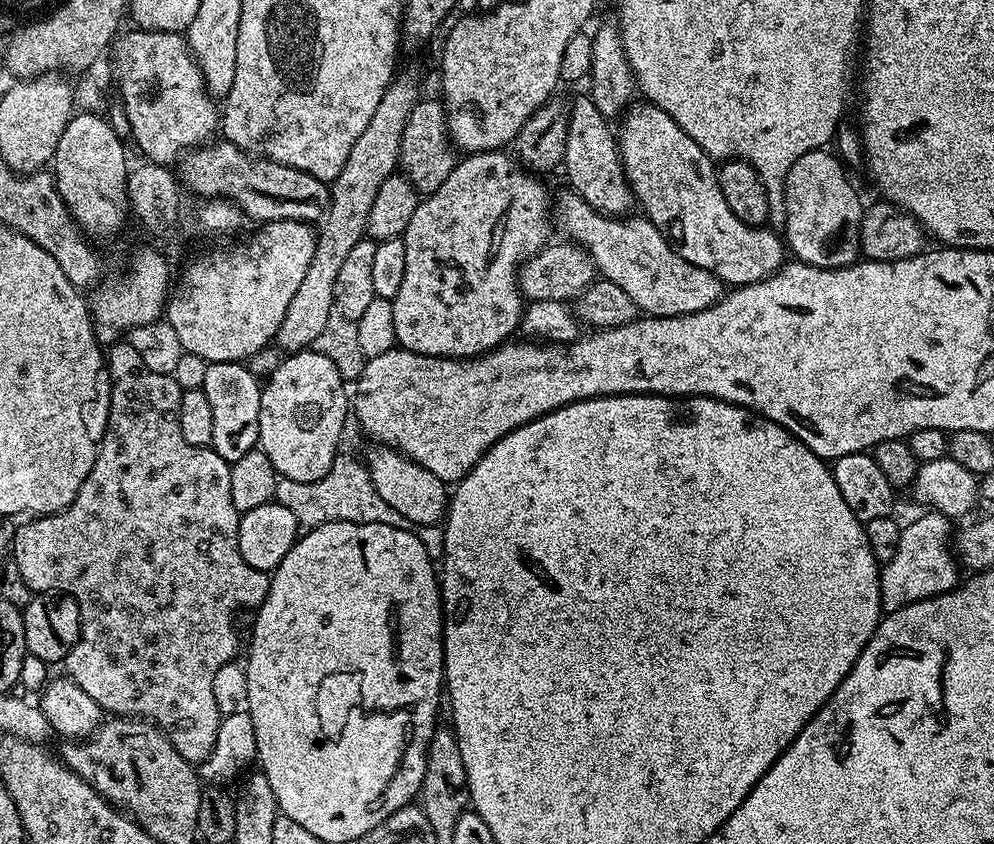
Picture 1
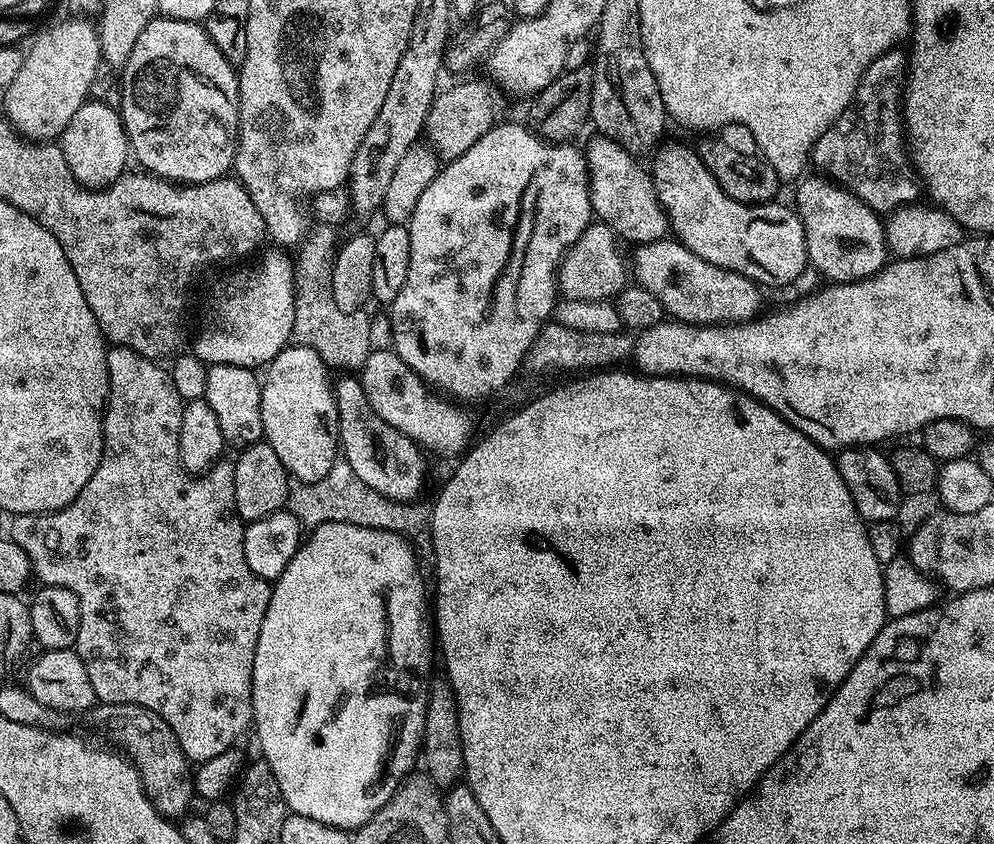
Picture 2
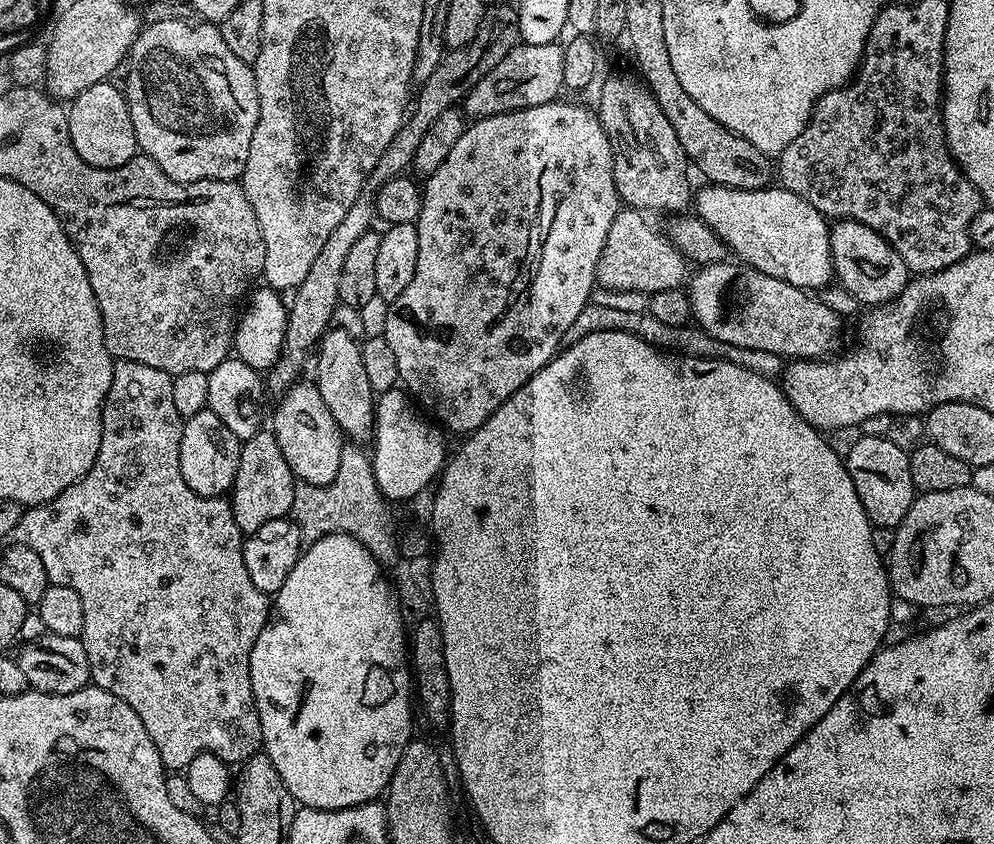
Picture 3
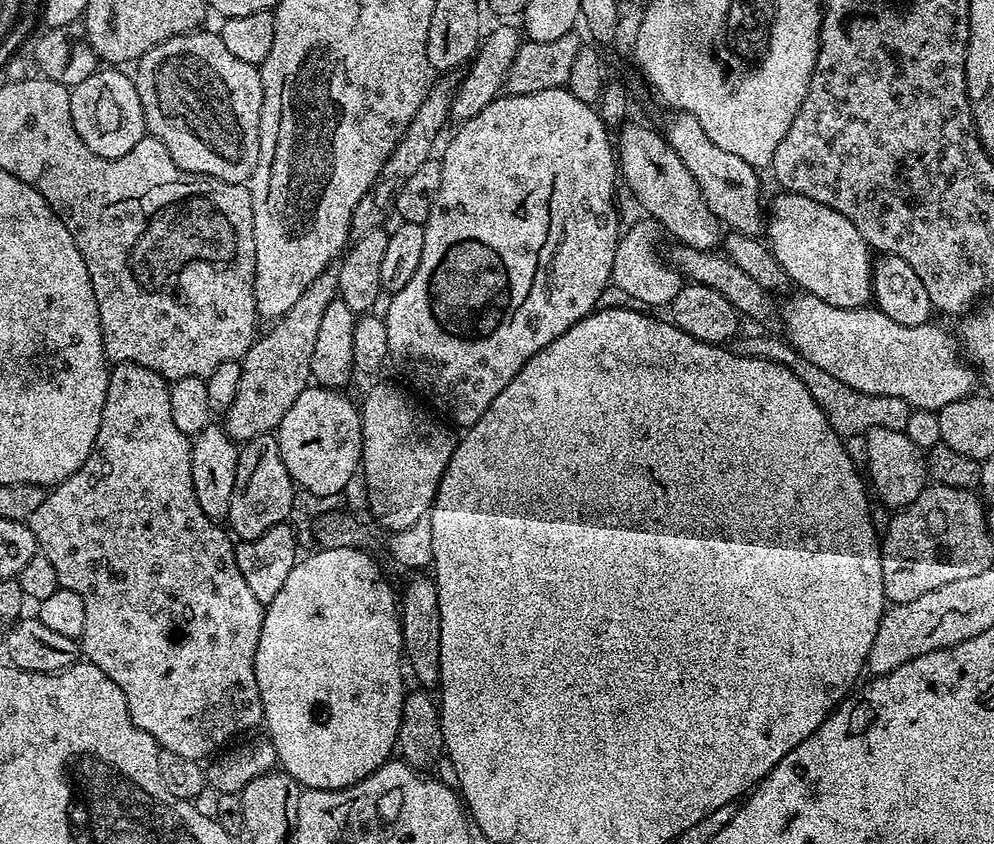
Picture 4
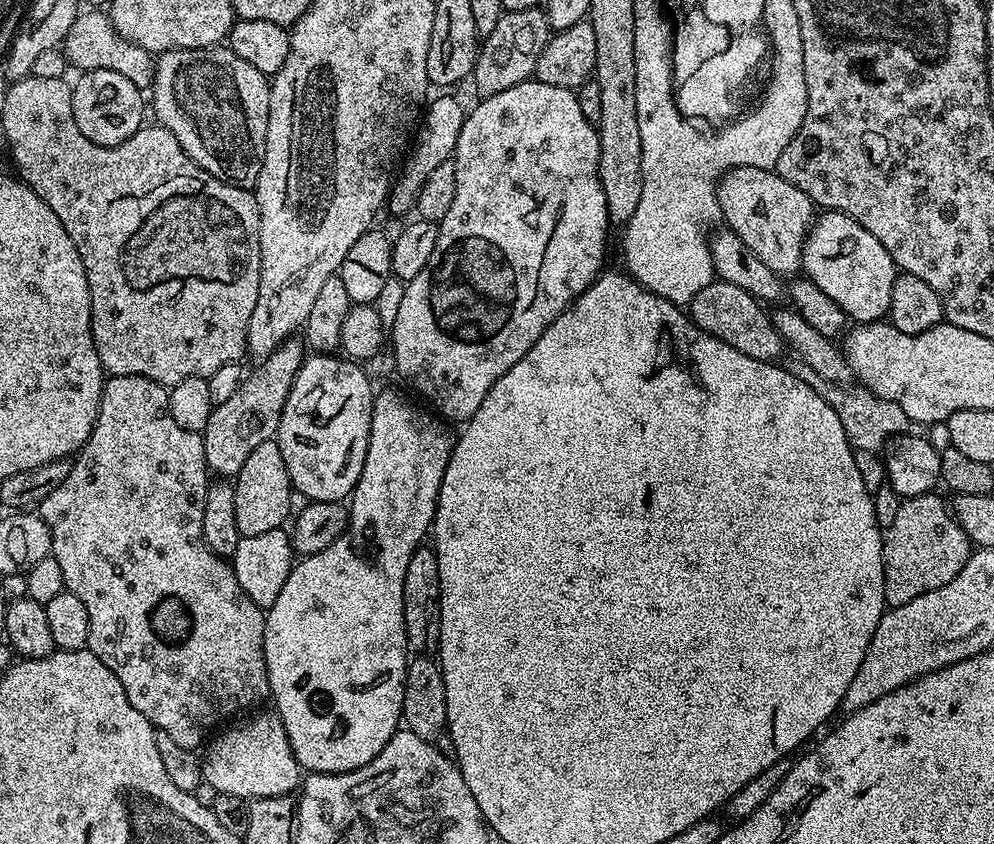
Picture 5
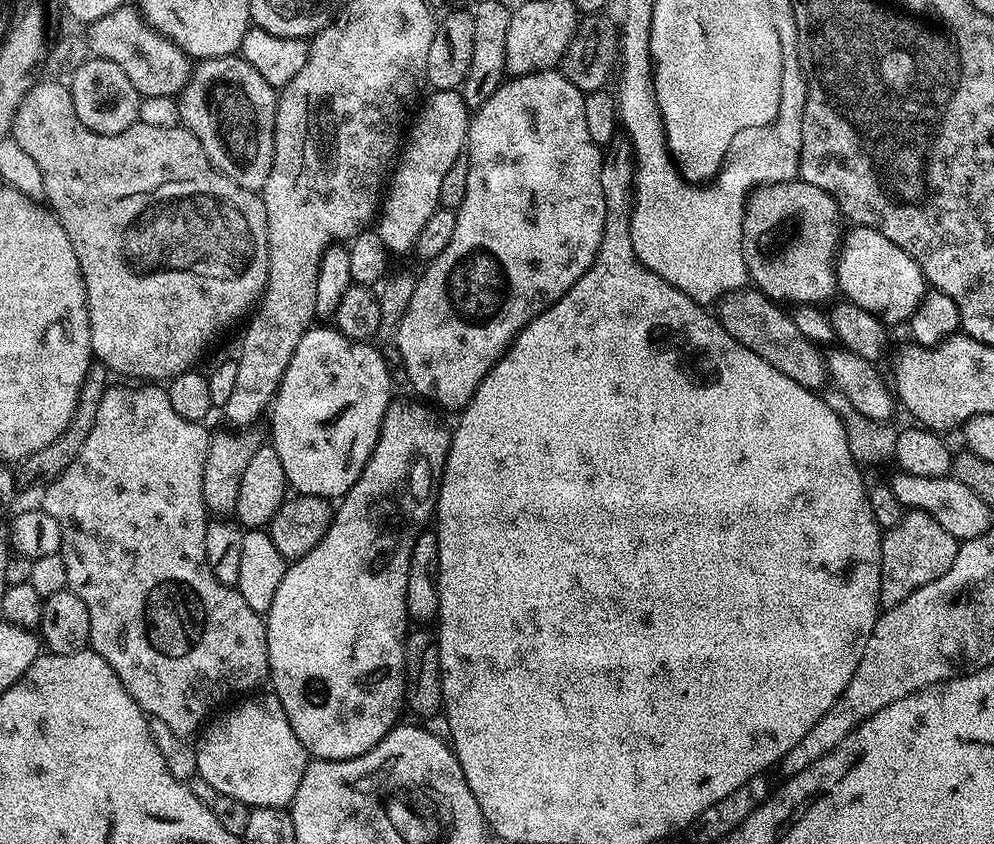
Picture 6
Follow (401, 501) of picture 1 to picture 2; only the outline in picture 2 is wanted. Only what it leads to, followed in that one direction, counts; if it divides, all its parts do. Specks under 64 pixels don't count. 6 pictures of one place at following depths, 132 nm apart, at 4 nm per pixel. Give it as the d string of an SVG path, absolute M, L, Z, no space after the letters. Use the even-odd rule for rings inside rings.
M344 374L340 381L337 379L334 391L340 431L339 451L350 470L359 480L366 482L370 490L378 490L378 494L386 498L415 501L424 484L425 453L420 445L378 418L378 414L370 406L370 398L366 398L366 390L355 375Z

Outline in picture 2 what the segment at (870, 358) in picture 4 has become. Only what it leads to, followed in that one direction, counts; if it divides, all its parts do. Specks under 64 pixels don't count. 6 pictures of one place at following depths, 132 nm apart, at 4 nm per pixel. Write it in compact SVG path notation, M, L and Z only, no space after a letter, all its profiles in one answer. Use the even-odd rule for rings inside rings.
M675 238L639 245L635 249L634 280L639 287L650 290L662 302L665 313L681 324L729 326L747 324L760 312L761 285L737 272L714 266Z

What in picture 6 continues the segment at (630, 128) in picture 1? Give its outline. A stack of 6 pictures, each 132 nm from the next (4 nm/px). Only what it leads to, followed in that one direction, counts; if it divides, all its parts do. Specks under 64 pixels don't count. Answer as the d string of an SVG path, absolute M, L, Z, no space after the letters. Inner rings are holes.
M859 226L849 229L836 262L836 283L842 296L844 292L843 299L874 314L888 326L911 321L926 293L926 281L918 262L890 242L890 238L878 234L878 230Z

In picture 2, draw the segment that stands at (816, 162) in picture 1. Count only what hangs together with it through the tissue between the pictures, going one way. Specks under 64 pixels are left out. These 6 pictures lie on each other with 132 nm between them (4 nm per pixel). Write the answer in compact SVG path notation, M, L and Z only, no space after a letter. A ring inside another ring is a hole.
M820 174L811 175L805 175L795 185L794 201L802 230L806 234L809 265L813 269L816 267L828 282L849 284L855 280L868 280L876 272L882 271L890 260L881 217L839 184L832 183Z

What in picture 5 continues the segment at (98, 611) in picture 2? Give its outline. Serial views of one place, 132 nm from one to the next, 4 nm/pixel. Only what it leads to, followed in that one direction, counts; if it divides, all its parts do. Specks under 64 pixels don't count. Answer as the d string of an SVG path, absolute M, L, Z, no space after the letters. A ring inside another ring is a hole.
M108 376L108 377L107 377L107 379L105 379L105 381L104 381L104 389L103 389L103 390L102 390L102 394L101 394L101 395L100 395L100 409L99 409L99 410L98 410L98 414L97 414L97 415L96 415L96 421L95 421L95 422L94 422L94 426L93 426L93 427L92 427L92 433L91 433L91 434L90 434L90 438L89 438L89 439L88 439L88 440L87 440L87 442L85 442L85 443L84 443L84 447L83 447L83 448L81 448L81 449L80 449L80 451L79 451L79 453L78 453L78 455L77 455L77 456L76 456L76 457L75 457L75 459L73 459L73 460L72 460L72 469L71 469L71 470L70 470L70 474L66 474L66 482L62 482L62 486L58 486L58 490L53 490L53 491L52 491L52 492L51 492L51 493L50 493L50 495L49 495L49 496L47 496L47 497L46 497L46 499L45 499L45 500L43 500L43 501L42 501L42 503L41 503L41 504L40 504L40 505L38 505L38 515L39 515L39 516L40 516L40 517L41 517L41 519L43 519L43 520L44 520L44 522L45 522L45 524L46 524L46 526L48 526L48 527L49 527L49 532L50 532L50 538L51 538L51 539L52 539L52 548L51 548L51 553L50 553L50 554L51 554L51 556L52 556L52 557L53 557L53 558L54 558L54 559L55 559L55 560L56 560L56 561L57 561L57 562L58 562L58 567L59 567L59 568L61 568L61 570L62 570L62 578L63 578L63 579L64 579L64 586L65 586L65 589L67 589L67 591L69 591L69 592L72 592L72 593L73 593L73 594L74 594L74 595L76 595L76 596L77 596L77 598L79 598L79 599L80 599L80 601L82 601L82 606L86 606L86 614L87 614L87 615L88 615L88 617L89 617L89 618L90 618L90 634L89 634L89 635L88 635L88 643L87 643L87 645L86 645L86 647L87 647L87 649L88 649L88 651L89 651L89 652L92 652L92 653L93 653L93 654L94 654L94 655L95 655L95 656L97 656L97 657L98 657L98 658L99 658L99 660L100 660L100 661L101 661L101 662L102 662L102 663L103 663L103 664L105 664L105 665L106 665L106 666L110 666L110 670L111 670L111 671L112 671L112 673L113 673L113 674L114 674L114 678L118 678L118 682L122 682L122 690L126 690L126 698L130 698L130 706L134 706L134 710L138 710L138 714L142 714L142 715L143 715L143 716L145 716L145 717L146 717L146 719L148 719L148 721L149 721L149 722L151 722L151 723L152 723L152 727L153 727L153 728L155 728L155 729L160 729L160 730L162 730L162 731L165 731L165 732L166 732L166 733L167 733L167 734L170 734L170 736L171 736L171 738L174 738L174 740L175 740L175 741L176 741L176 742L178 742L178 745L180 745L180 746L182 746L182 747L186 747L186 748L188 748L188 749L193 749L193 750L196 750L196 749L199 749L199 747L198 747L198 746L199 746L199 744L200 744L200 743L202 743L202 744L201 744L201 745L203 745L203 744L204 744L204 743L205 743L205 741L207 741L207 740L208 740L208 739L209 739L209 736L208 736L208 731L210 731L210 730L211 730L211 728L212 728L212 727L214 727L214 726L215 726L215 724L220 724L220 723L222 723L222 722L223 722L223 720L228 720L228 719L230 719L230 718L231 718L231 716L236 716L236 715L238 715L238 714L239 714L239 712L244 712L244 711L245 711L245 712L244 712L244 713L247 713L247 712L248 712L248 711L249 711L249 710L252 710L252 709L248 709L248 710L247 710L247 708L252 708L252 707L254 707L254 706L255 706L255 704L260 704L260 703L262 703L262 702L263 702L263 700L265 700L265 701L267 701L267 700L268 700L268 699L269 699L269 696L270 696L270 693L269 693L269 691L268 691L268 671L267 671L267 670L266 670L266 658L265 658L265 657L264 657L264 617L265 617L265 615L266 615L266 612L265 612L265 609L263 609L263 608L260 608L260 607L259 607L259 606L257 606L257 605L256 605L256 604L255 604L255 603L254 603L254 602L250 602L250 594L246 594L246 590L242 590L242 586L238 586L238 578L237 578L237 577L236 577L236 575L235 575L235 574L234 574L234 570L233 570L233 569L232 569L232 565L231 565L231 563L229 563L229 561L228 561L228 560L227 560L227 559L225 559L225 557L223 557L223 556L216 556L216 555L215 555L215 554L213 554L213 552L211 552L211 551L210 551L210 550L209 550L209 548L208 548L208 543L207 543L207 542L205 542L205 541L204 541L204 535L203 535L203 534L202 534L202 514L203 514L203 513L204 513L204 511L205 511L205 510L206 510L206 494L207 494L207 493L208 493L208 486L209 486L209 483L210 483L210 473L209 473L209 470L208 470L208 463L207 463L207 462L206 462L206 450L205 450L205 449L204 449L204 438L203 438L203 435L201 435L201 433L199 433L199 432L191 432L191 431L190 431L190 430L182 430L182 426L178 426L178 422L174 422L174 418L170 418L170 410L169 410L169 409L168 409L168 388L167 388L167 387L165 387L165 385L163 385L163 384L159 384L159 383L158 383L158 382L154 382L154 381L153 381L153 380L151 380L151 379L150 379L150 378L146 378L146 377L145 377L145 376Z

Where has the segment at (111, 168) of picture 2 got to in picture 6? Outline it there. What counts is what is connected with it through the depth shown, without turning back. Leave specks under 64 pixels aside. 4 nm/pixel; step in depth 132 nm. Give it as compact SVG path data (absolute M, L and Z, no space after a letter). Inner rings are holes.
M89 58L78 70L71 73L70 87L72 101L78 118L82 118L82 126L94 130L98 134L118 134L126 130L131 124L141 119L140 103L142 97L138 90L134 90L134 82L126 78L122 66L109 60Z

